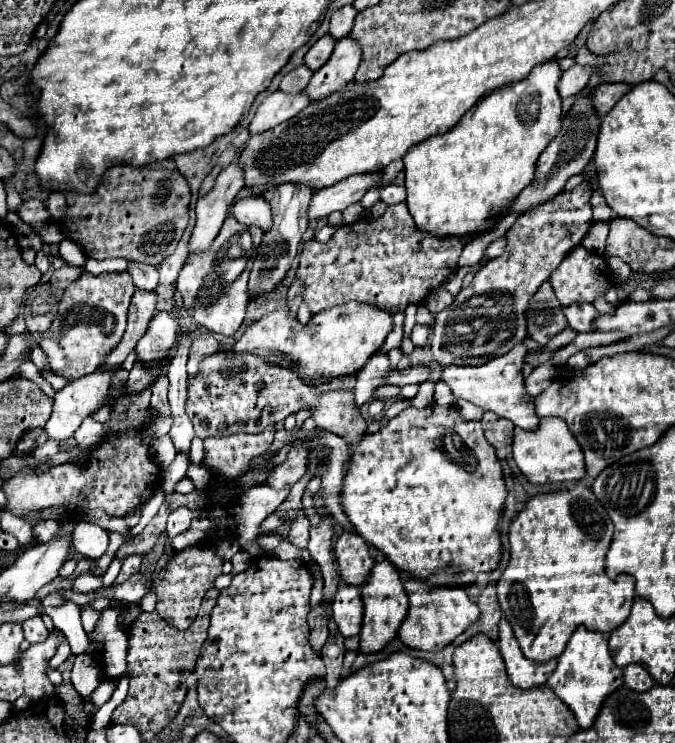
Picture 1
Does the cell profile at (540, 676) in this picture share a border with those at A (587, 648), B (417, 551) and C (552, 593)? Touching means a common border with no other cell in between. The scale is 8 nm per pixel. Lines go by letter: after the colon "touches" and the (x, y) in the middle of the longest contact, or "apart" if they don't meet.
A: touches (551, 671)
B: apart
C: touches (519, 645)

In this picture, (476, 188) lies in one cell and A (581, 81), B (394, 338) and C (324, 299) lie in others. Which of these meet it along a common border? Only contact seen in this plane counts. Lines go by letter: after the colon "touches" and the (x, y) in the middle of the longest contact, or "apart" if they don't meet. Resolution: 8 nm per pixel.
A: touches (558, 84)
B: apart
C: touches (429, 231)

